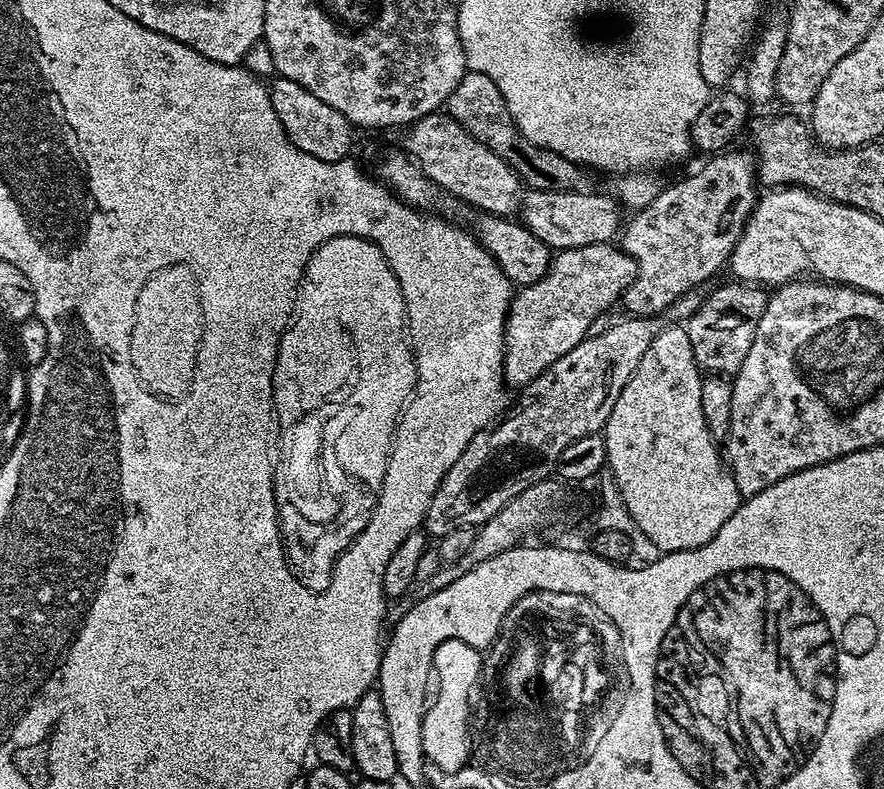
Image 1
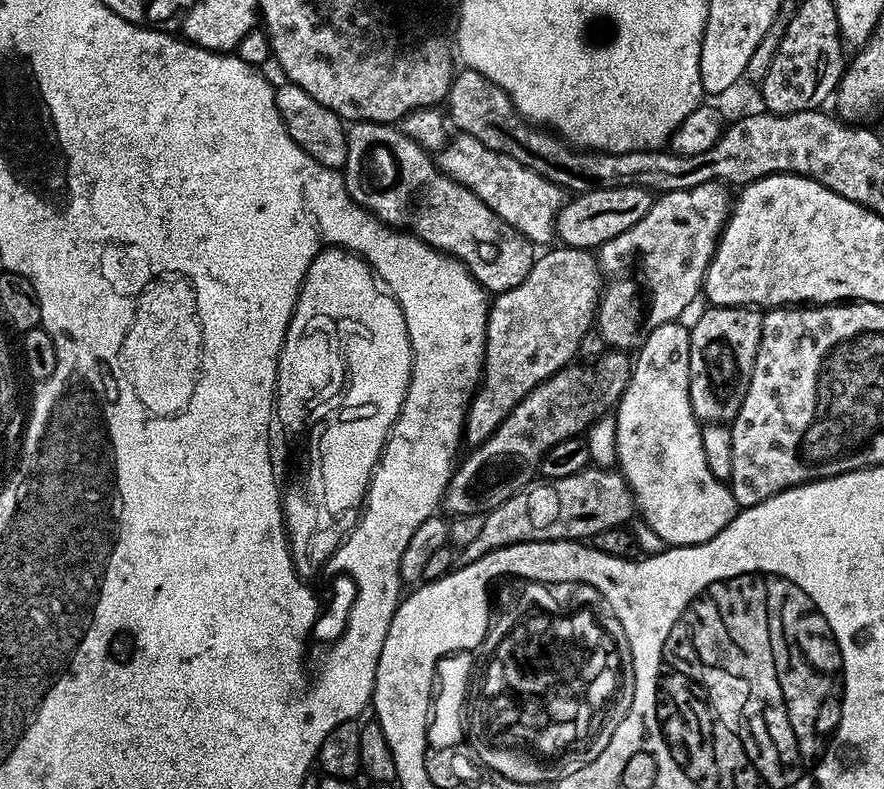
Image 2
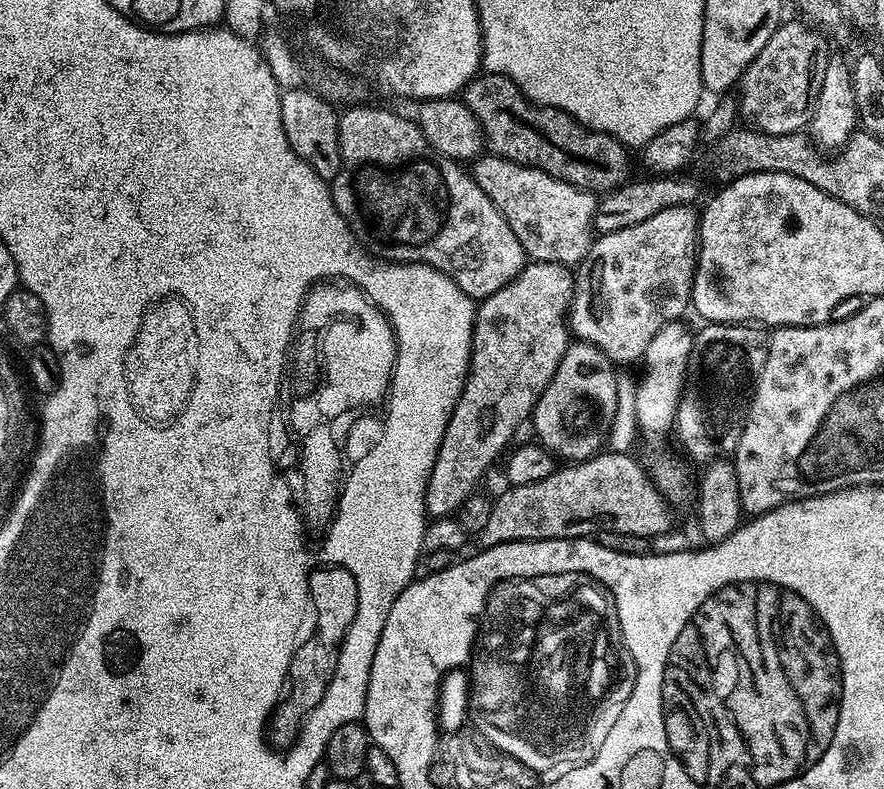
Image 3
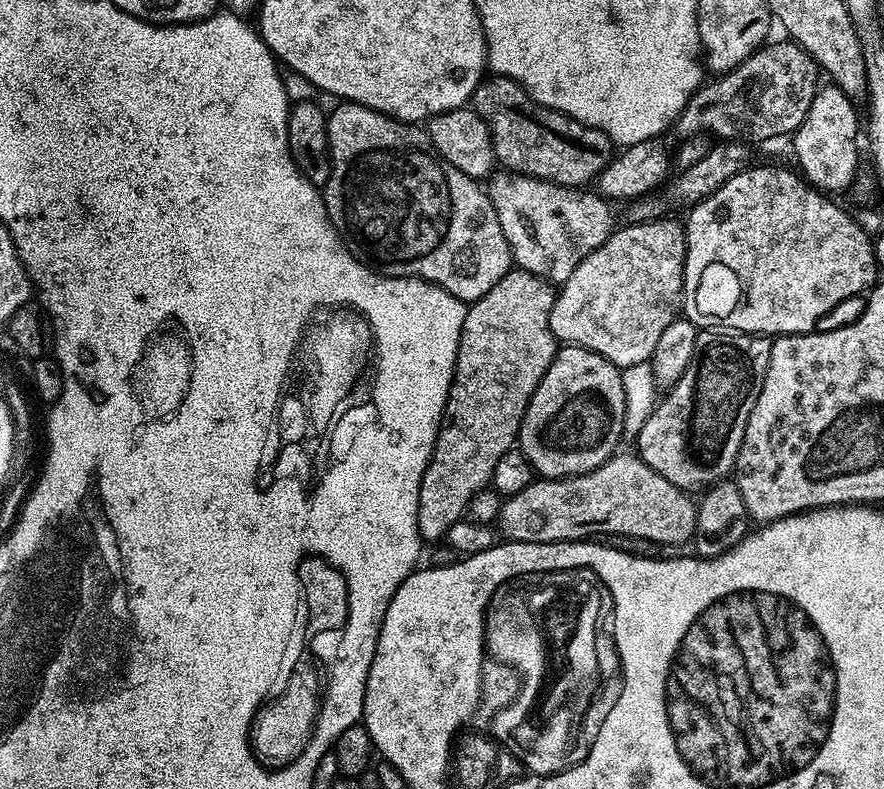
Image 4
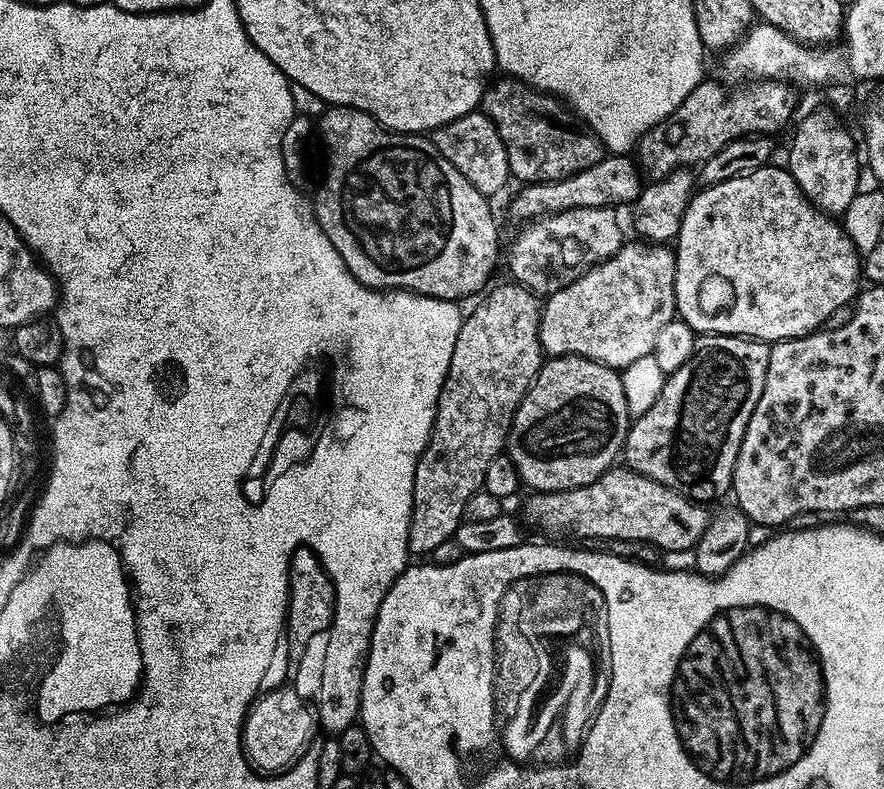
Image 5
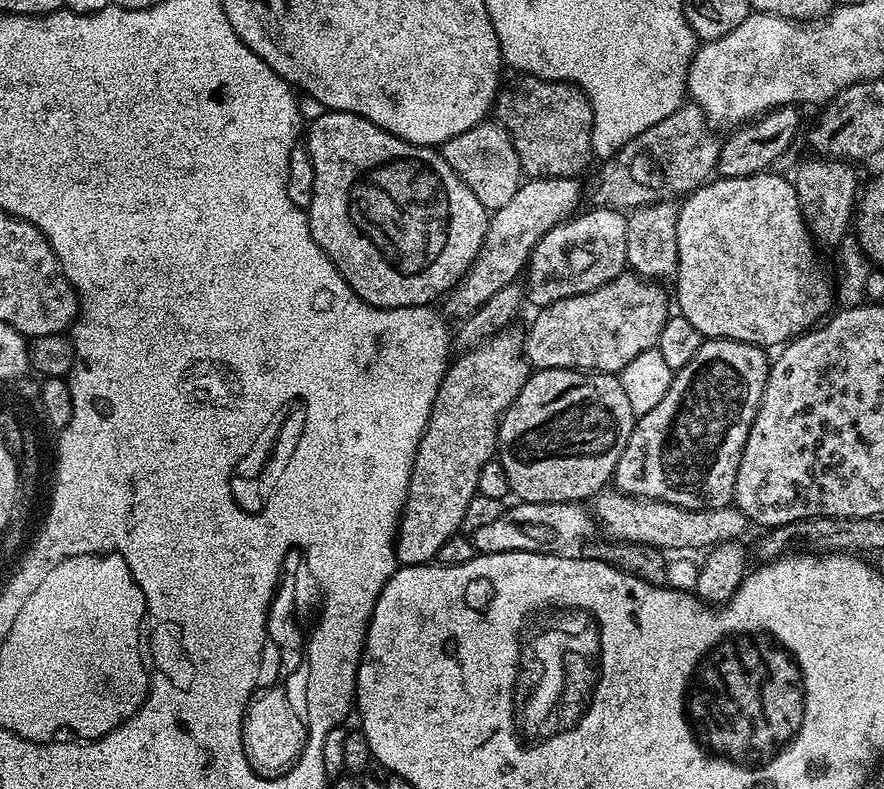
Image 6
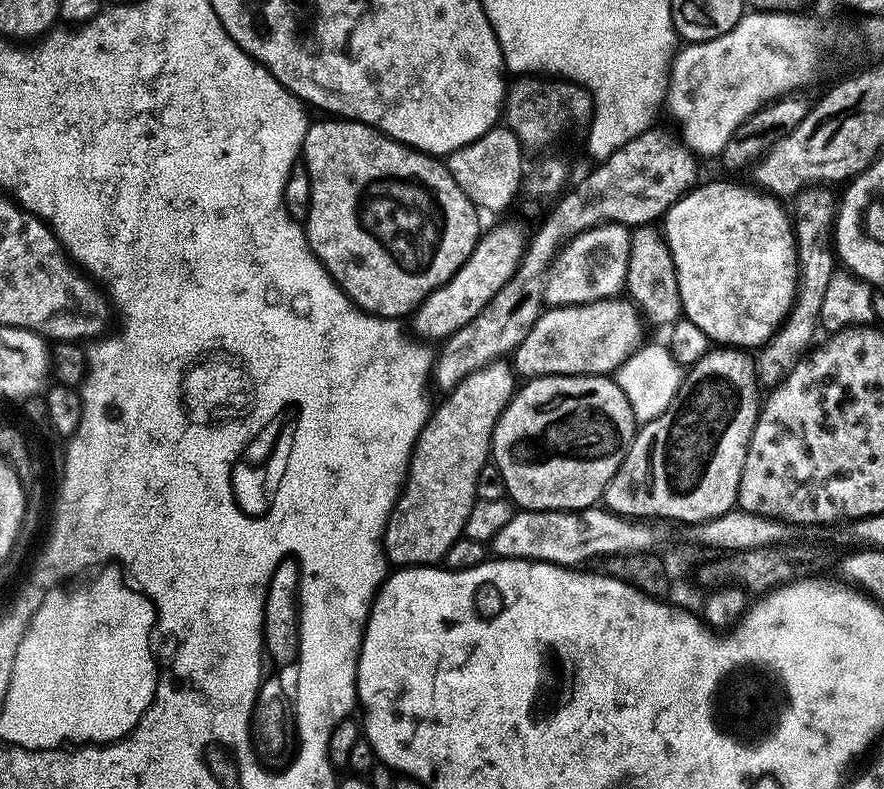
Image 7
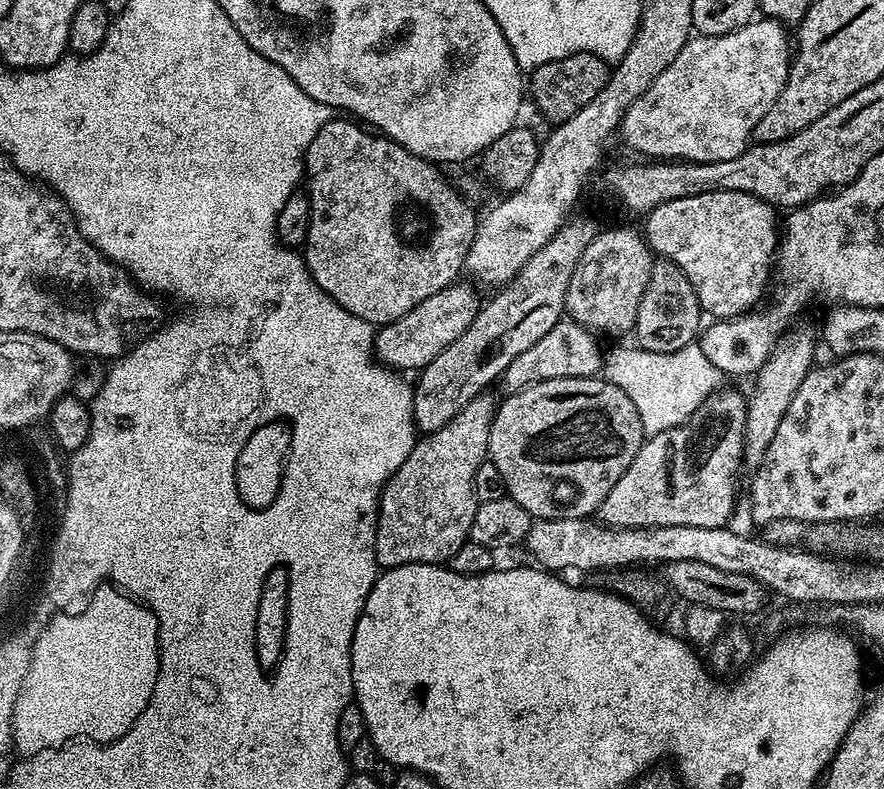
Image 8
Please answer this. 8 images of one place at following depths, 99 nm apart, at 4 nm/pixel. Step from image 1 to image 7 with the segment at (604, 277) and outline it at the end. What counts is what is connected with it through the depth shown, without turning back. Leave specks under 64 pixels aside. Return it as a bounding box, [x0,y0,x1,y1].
[384,362,518,566]

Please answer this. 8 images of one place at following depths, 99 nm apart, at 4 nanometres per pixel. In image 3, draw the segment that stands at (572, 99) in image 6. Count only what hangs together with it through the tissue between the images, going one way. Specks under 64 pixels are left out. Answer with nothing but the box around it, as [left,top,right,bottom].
[462,71,630,194]

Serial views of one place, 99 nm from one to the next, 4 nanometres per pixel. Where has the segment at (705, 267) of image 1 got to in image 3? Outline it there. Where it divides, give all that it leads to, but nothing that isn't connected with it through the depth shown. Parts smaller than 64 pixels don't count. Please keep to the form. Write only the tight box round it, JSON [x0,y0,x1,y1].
[570,204,700,366]

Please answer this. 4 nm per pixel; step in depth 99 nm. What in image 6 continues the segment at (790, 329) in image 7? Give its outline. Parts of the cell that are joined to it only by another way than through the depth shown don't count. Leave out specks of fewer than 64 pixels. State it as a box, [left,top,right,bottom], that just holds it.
[792,158,858,248]

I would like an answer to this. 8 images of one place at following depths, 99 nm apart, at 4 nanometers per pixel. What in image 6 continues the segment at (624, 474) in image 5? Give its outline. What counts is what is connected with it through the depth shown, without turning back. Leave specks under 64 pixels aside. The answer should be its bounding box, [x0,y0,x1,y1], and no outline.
[590,490,750,550]

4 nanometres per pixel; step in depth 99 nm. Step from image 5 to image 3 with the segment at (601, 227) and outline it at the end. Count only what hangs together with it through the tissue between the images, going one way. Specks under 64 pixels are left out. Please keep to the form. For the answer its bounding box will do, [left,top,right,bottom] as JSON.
[470,154,598,266]

